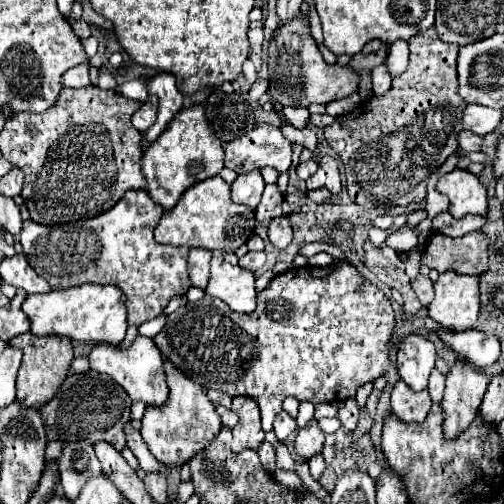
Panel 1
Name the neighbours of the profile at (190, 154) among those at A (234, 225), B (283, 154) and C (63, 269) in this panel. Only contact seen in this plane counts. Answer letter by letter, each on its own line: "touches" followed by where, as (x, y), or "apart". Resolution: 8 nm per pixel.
A: touches (189, 187)
B: touches (224, 155)
C: touches (154, 199)

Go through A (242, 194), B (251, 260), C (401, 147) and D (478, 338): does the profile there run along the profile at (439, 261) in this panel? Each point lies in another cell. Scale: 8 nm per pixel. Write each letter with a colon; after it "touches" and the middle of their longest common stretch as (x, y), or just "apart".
A: apart
B: apart
C: apart
D: apart

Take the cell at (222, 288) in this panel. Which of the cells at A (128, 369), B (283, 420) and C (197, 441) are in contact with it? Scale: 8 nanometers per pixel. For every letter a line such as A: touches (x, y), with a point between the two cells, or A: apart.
A: apart
B: apart
C: apart

